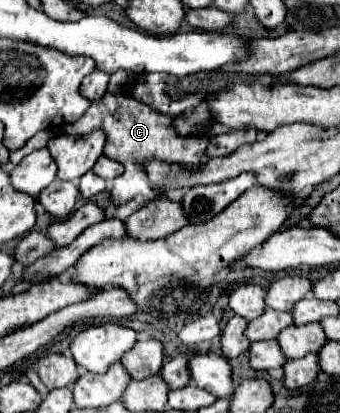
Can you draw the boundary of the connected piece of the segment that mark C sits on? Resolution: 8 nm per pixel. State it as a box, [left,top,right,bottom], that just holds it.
[64,89,208,205]

